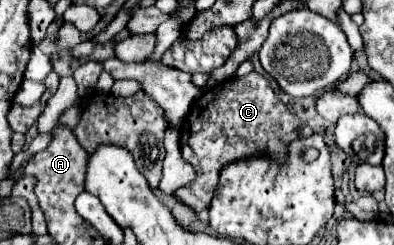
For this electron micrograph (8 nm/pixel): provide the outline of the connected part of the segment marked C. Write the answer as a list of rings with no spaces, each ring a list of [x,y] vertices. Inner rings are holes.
[[[251,72],[241,78],[231,78],[229,82],[221,84],[217,92],[201,94],[191,106],[191,114],[185,120],[185,130],[181,130],[181,154],[195,166],[197,180],[191,186],[179,188],[175,198],[199,214],[211,204],[219,170],[227,162],[243,160],[253,154],[269,154],[283,162],[287,152],[285,146],[311,134],[313,130],[287,110],[263,76]]]

